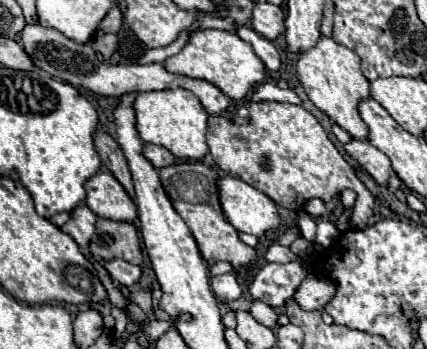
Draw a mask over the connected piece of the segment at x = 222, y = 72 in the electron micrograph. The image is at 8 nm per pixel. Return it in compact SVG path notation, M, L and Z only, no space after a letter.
M198 29L190 33L180 53L166 59L166 69L176 75L210 81L212 85L220 87L226 97L234 101L248 97L254 91L254 87L258 87L266 77L264 61L254 53L252 45L242 41L236 33L222 29Z

